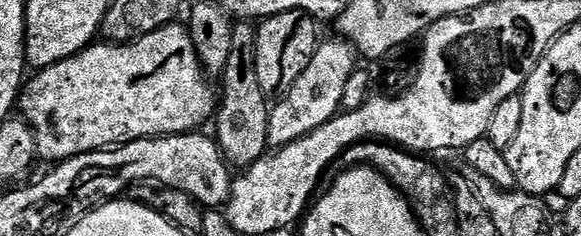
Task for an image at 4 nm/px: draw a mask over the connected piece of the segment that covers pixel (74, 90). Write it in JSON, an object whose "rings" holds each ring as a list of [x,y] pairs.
{"rings":[[[174,23],[172,25],[164,25],[161,29],[157,29],[154,33],[145,33],[141,37],[137,38],[135,41],[126,41],[124,43],[100,43],[101,45],[97,45],[98,43],[90,44],[88,49],[82,49],[81,52],[77,53],[74,57],[69,57],[65,61],[60,61],[58,65],[48,65],[47,68],[40,70],[36,74],[37,78],[34,79],[33,82],[26,84],[24,86],[23,92],[19,97],[19,109],[22,109],[24,120],[29,122],[29,126],[33,128],[33,134],[35,135],[35,143],[37,144],[37,156],[38,158],[44,159],[46,157],[49,160],[49,163],[60,163],[63,161],[68,161],[70,157],[78,157],[79,155],[83,155],[84,153],[95,153],[98,151],[109,151],[118,145],[126,145],[128,141],[138,141],[139,139],[143,139],[144,137],[172,137],[179,133],[192,133],[198,127],[201,127],[201,124],[204,123],[205,120],[212,118],[215,113],[215,89],[208,85],[210,82],[207,80],[206,74],[202,71],[200,67],[200,62],[197,59],[197,52],[193,47],[193,39],[189,36],[186,26],[180,23]]]}

